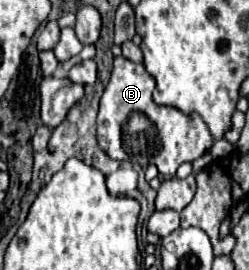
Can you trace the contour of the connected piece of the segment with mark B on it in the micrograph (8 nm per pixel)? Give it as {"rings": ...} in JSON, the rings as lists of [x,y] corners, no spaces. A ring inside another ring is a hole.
{"rings":[[[114,58],[110,82],[100,98],[100,110],[96,118],[98,144],[114,160],[132,160],[142,168],[156,164],[162,176],[174,176],[182,162],[194,162],[214,144],[208,134],[208,126],[198,114],[182,114],[176,108],[158,106],[152,100],[154,80],[142,64],[128,62],[126,58]]]}

